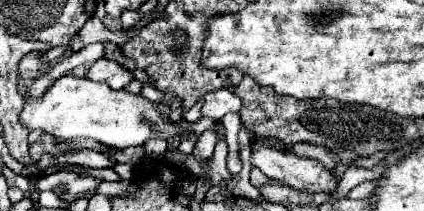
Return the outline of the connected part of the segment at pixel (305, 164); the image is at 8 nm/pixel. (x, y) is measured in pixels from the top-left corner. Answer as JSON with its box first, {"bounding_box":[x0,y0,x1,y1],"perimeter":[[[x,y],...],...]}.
{"bounding_box":[251,143,339,193],"perimeter":[[[251,143],[251,165],[291,189],[307,193],[333,193],[339,177],[333,169],[323,167],[319,161],[297,157],[289,151],[279,151],[271,145]]]}

